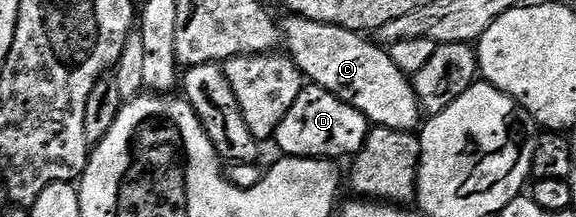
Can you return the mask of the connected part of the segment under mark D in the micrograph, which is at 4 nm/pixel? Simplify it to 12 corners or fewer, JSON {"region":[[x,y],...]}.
{"region":[[309,84],[275,135],[282,155],[342,160],[361,151],[363,112]]}

